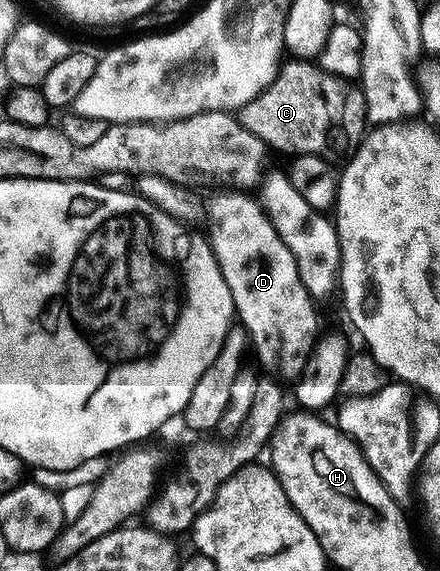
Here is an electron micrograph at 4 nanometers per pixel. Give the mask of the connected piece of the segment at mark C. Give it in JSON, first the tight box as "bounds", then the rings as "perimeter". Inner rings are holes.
{"bounds":[237,58,369,158],"perimeter":[[[294,58],[280,63],[279,72],[269,87],[261,94],[257,94],[257,98],[253,98],[245,107],[238,109],[237,115],[241,126],[245,126],[249,134],[257,134],[268,145],[276,144],[279,148],[288,148],[296,157],[303,155],[324,158],[350,157],[351,153],[359,149],[369,128],[365,98],[362,87],[358,83],[329,74],[324,68],[320,68],[318,63],[311,60]]]}

